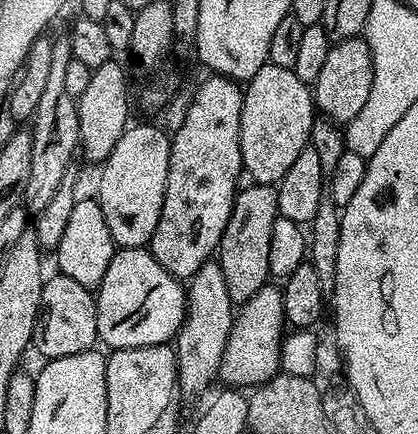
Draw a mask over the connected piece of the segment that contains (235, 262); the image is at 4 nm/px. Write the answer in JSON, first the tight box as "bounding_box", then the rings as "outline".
{"bounding_box":[217,183,280,305],"outline":[[[251,183],[236,194],[225,233],[219,242],[217,262],[225,273],[225,289],[229,289],[232,304],[241,305],[272,278],[269,269],[269,240],[273,237],[273,221],[280,218],[277,190],[269,183]]]}

